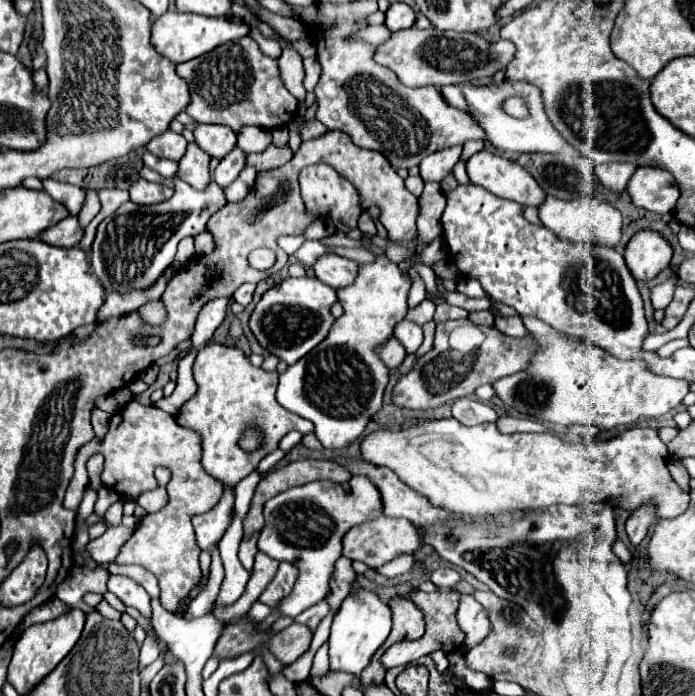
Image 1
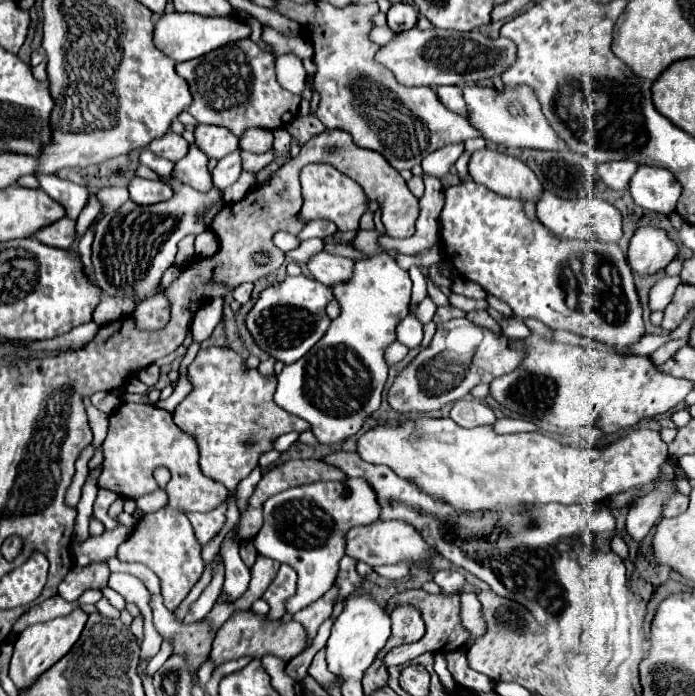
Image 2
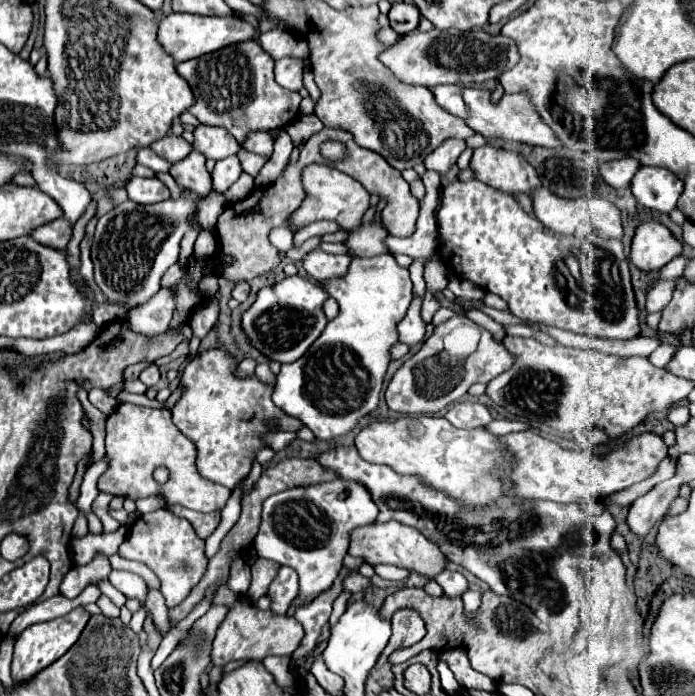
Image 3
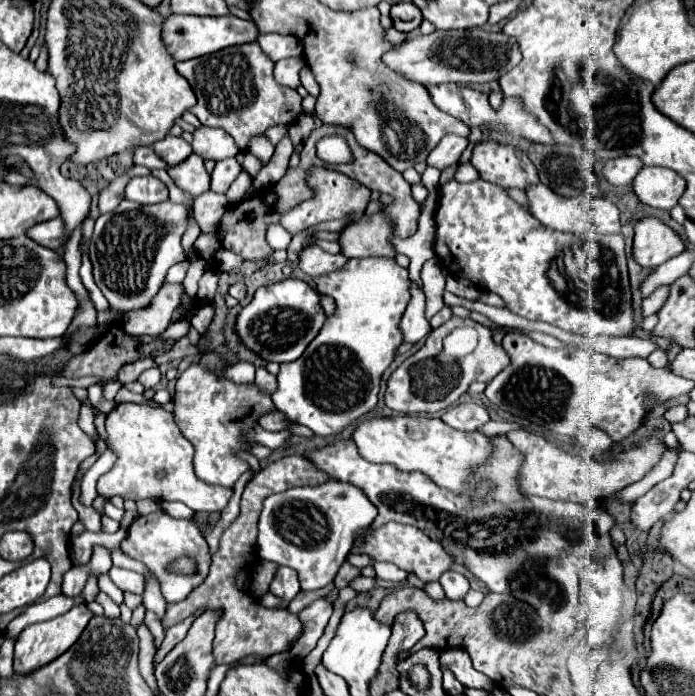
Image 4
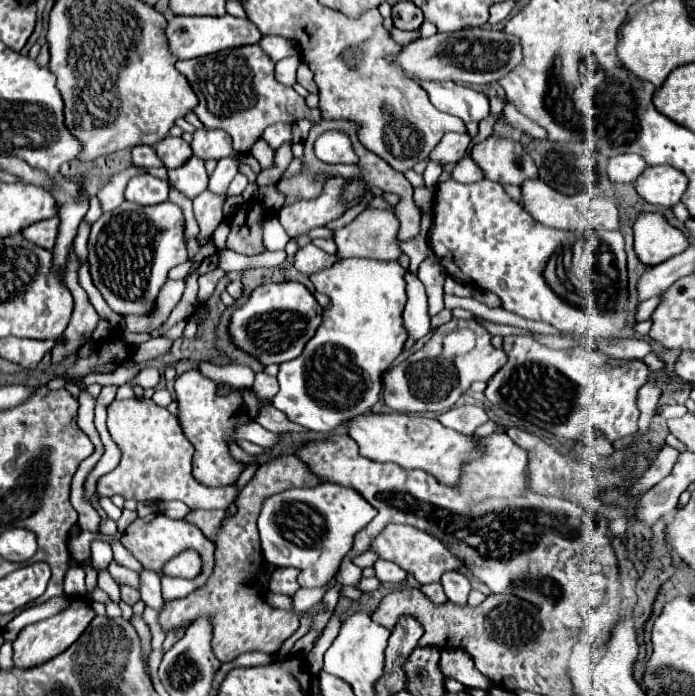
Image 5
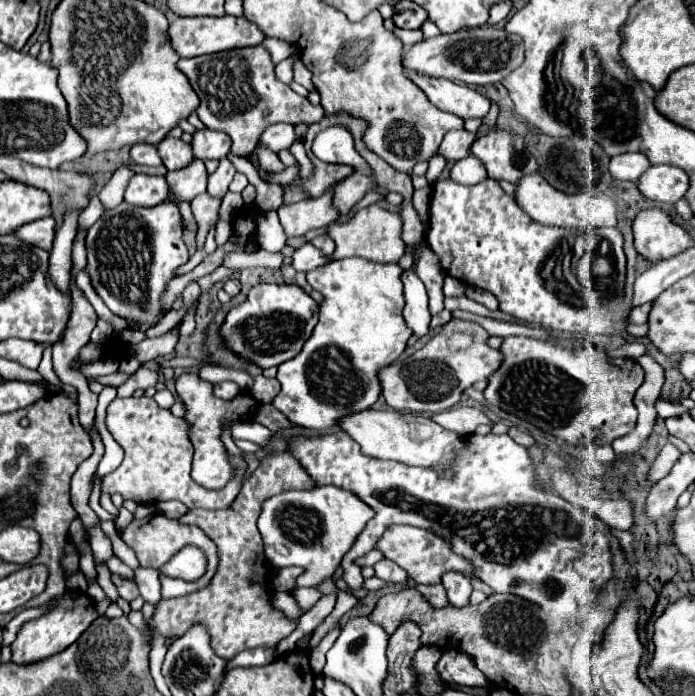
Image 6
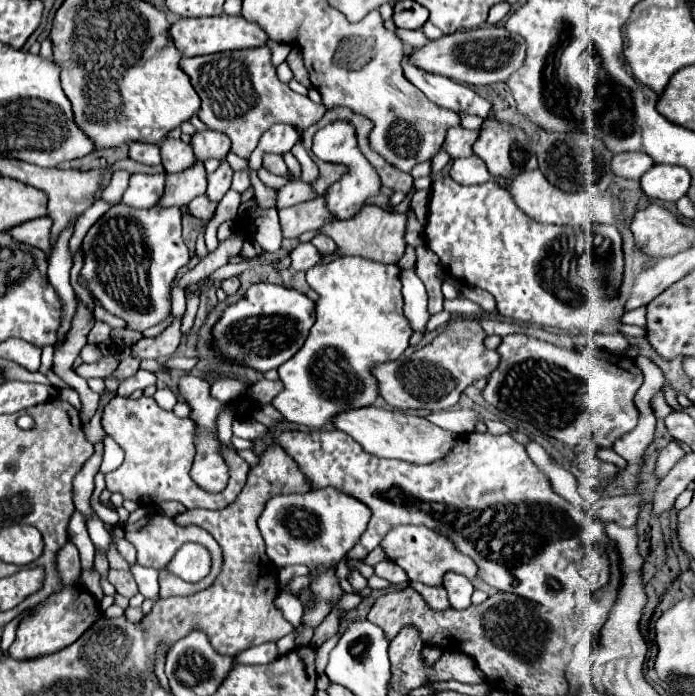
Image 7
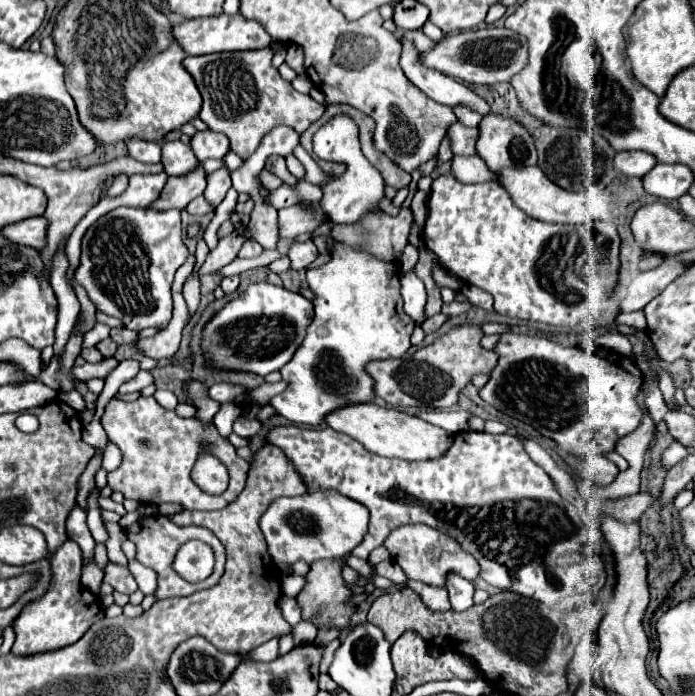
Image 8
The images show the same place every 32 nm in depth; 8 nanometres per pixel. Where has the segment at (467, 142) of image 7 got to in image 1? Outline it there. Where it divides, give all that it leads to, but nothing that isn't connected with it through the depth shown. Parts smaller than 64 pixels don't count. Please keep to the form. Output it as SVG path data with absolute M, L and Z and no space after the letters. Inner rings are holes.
M450 146L450 148L438 150L438 152L430 154L430 156L426 156L424 162L420 162L422 180L440 182L446 174L450 174L450 170L458 162L460 154L462 154L462 146Z

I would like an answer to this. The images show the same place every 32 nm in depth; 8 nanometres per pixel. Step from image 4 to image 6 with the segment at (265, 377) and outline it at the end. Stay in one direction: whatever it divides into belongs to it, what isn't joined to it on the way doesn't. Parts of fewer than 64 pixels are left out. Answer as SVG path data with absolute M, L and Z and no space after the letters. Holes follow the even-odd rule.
M264 376L256 378L254 386L250 388L250 396L260 404L270 404L278 392L280 392L280 382L264 378Z

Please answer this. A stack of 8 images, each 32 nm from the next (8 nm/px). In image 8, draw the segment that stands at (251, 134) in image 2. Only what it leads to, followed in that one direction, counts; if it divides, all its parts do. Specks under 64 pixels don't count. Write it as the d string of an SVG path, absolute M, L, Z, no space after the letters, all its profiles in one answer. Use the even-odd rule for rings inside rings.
M272 156L272 158L268 158L266 170L270 170L272 174L276 174L284 184L288 184L288 186L292 186L292 188L298 184L298 178L296 178L296 176L292 176L292 174L288 172L286 162L284 162L284 158L282 158L282 156Z

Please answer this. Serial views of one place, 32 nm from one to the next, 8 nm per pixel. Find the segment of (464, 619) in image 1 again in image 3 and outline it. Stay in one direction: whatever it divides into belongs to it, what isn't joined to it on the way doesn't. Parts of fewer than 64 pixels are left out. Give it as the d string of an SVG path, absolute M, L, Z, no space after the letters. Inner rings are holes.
M468 590L464 596L462 596L462 602L464 602L464 608L466 612L474 614L480 606L480 600L482 600L482 592L476 592L476 590Z

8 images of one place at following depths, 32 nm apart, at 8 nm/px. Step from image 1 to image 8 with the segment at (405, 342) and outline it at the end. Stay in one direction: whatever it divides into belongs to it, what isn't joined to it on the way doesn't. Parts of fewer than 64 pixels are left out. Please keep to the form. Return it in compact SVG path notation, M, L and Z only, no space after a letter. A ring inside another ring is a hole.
M412 270L400 274L400 284L402 284L404 312L414 320L416 326L422 326L422 322L424 322L424 304L426 304L424 284L418 280L418 276Z

